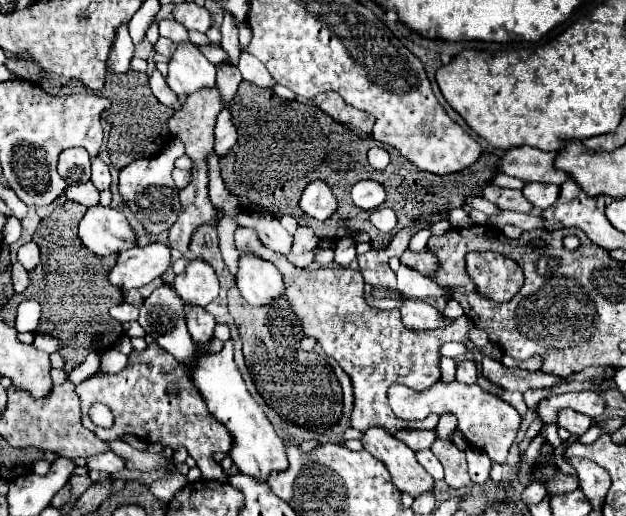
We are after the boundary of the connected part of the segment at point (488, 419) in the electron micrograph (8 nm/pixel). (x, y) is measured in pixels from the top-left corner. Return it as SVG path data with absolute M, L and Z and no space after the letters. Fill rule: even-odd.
M437 381L427 391L419 391L419 393L395 383L389 387L389 403L391 403L393 413L399 419L409 419L409 421L425 419L431 413L437 413L437 415L453 413L459 421L457 429L463 433L467 443L475 449L485 451L489 455L489 459L495 463L505 463L507 451L513 445L513 441L517 437L517 429L521 425L521 415L515 411L515 407L511 407L507 401L503 401L497 395L485 393L477 383L467 385L467 383L459 383L459 381L451 381L451 383Z

